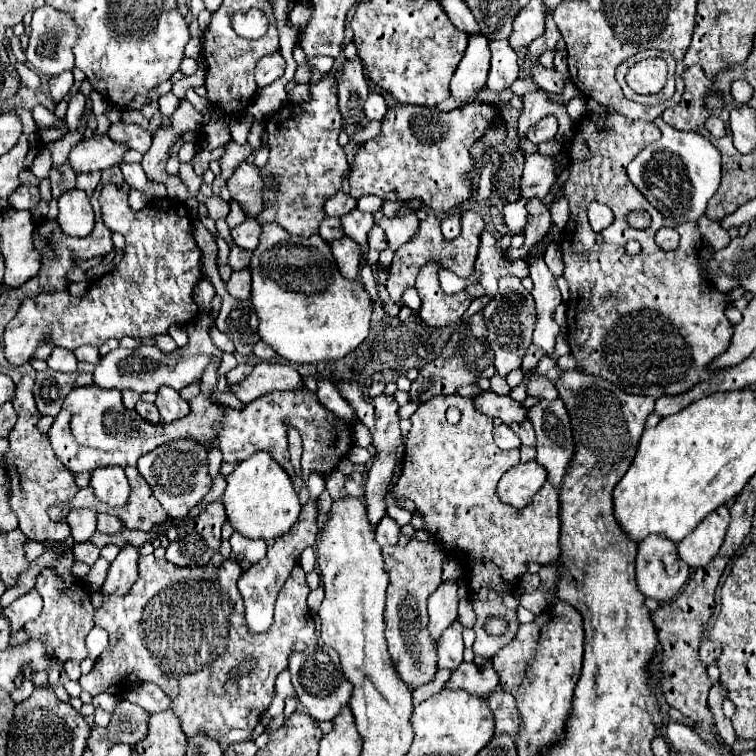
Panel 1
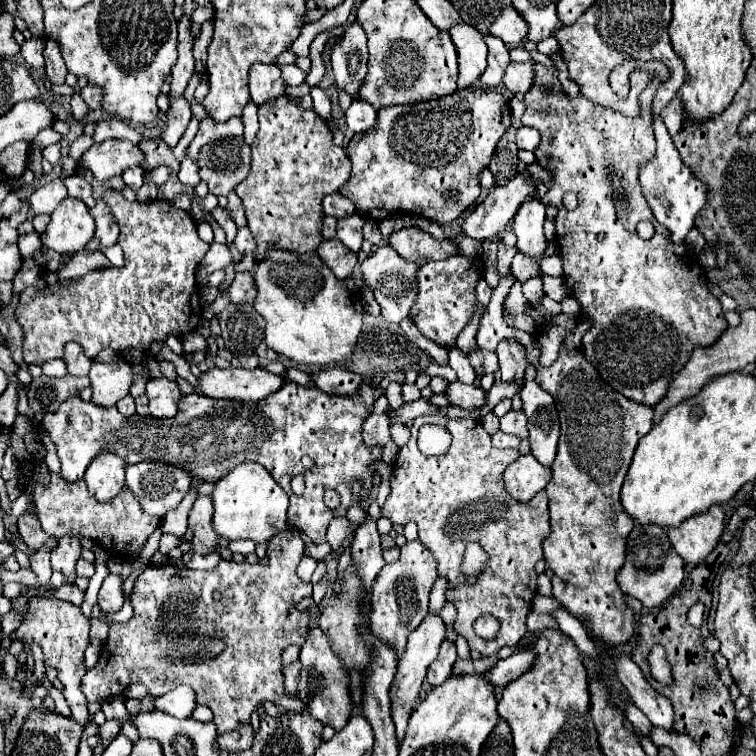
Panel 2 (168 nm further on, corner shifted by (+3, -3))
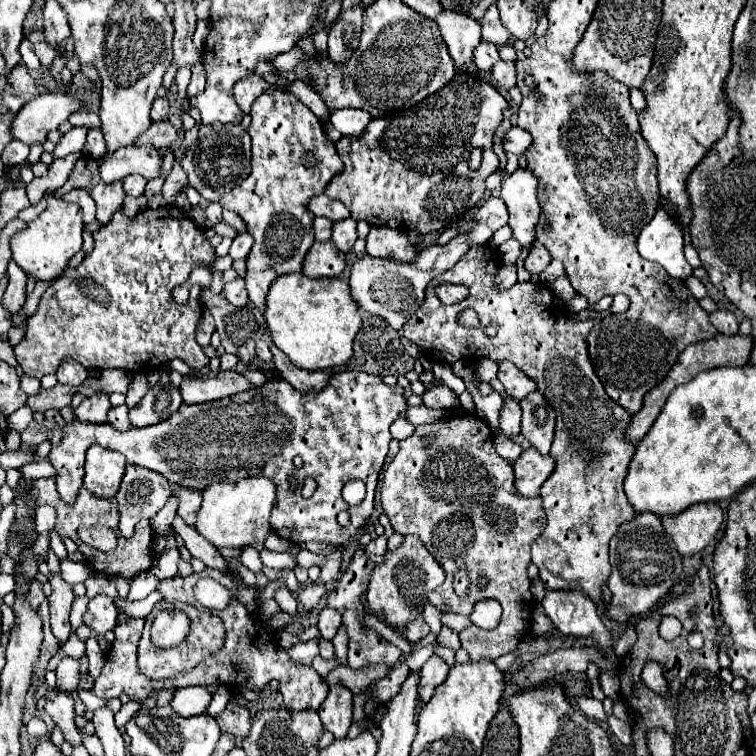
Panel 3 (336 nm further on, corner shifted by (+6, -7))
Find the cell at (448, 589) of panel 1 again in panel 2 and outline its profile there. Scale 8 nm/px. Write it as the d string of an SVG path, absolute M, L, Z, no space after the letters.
M429 615L423 621L423 625L419 625L419 629L415 629L415 633L411 633L407 649L405 649L405 653L399 659L397 675L395 675L395 681L393 681L391 691L389 691L389 697L391 697L391 715L393 715L393 721L395 721L395 735L397 735L399 743L405 737L407 721L409 721L409 715L413 711L415 701L419 699L427 667L431 665L431 661L435 661L435 653L439 653L439 645L443 641L443 637L445 637L445 623L441 621L439 615Z

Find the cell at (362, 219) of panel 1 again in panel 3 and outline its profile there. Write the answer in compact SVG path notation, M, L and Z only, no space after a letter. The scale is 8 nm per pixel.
M350 217L350 219L342 219L342 221L336 221L334 223L334 233L332 233L332 241L334 245L342 251L342 253L348 253L352 251L354 243L358 239L358 233L356 233L356 221Z

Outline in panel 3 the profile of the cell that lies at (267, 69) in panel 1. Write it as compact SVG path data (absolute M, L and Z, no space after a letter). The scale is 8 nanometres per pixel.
M248 75L244 79L240 79L236 85L234 85L234 99L236 103L240 105L240 109L244 113L250 113L250 107L254 103L256 97L260 97L266 89L268 89L268 81L262 77L262 75Z

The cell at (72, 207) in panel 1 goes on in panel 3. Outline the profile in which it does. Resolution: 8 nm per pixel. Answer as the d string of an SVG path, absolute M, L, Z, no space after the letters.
M45 193L44 198L48 201L46 211L40 213L32 223L28 223L24 231L16 233L10 241L12 259L26 273L32 273L38 281L56 279L58 275L62 275L70 257L82 249L82 231L84 231L84 221L80 217L80 207L76 203L66 203L49 193Z

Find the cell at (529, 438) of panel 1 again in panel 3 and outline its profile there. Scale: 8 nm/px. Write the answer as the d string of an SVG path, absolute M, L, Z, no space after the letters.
M516 399L504 403L504 409L500 413L500 429L506 437L514 437L520 433L520 405Z

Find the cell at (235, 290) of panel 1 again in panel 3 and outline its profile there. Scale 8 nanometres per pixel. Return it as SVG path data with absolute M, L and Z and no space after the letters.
M236 277L232 283L228 283L224 287L224 293L226 293L226 299L234 307L244 307L248 303L248 291L246 291L246 285L244 285L242 277Z

